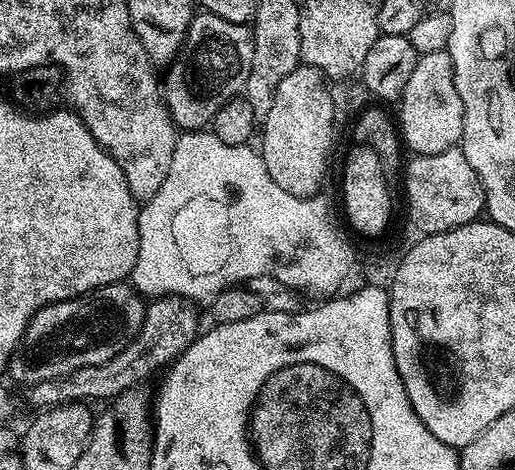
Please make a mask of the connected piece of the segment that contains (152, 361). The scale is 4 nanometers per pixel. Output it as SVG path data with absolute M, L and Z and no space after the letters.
M164 295L156 297L143 310L141 331L113 359L105 359L100 365L77 367L57 380L45 379L26 390L27 397L42 411L52 405L69 405L72 403L92 403L91 401L110 402L127 389L142 386L146 377L158 374L164 367L170 366L194 343L201 332L199 326L200 306L190 297L173 297Z

